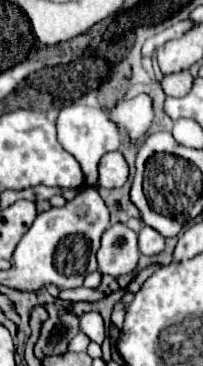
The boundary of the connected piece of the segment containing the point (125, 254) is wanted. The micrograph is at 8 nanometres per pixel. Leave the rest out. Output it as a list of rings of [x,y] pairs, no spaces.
[[[123,222],[109,226],[103,234],[101,248],[97,252],[99,272],[119,278],[121,274],[131,274],[137,268],[141,252],[137,248],[137,234]]]

